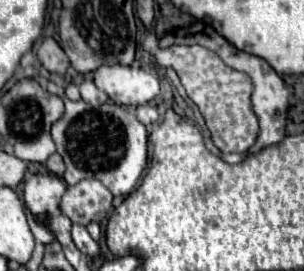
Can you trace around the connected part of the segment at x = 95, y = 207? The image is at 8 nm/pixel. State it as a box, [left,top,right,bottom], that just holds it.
[60,179,112,223]

